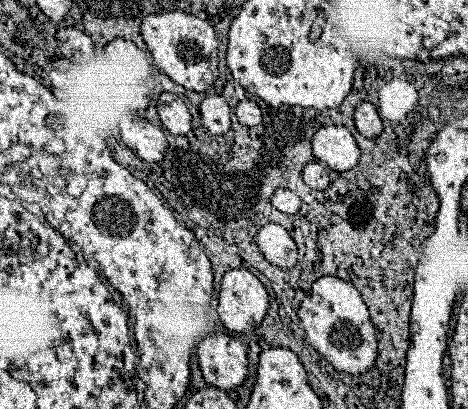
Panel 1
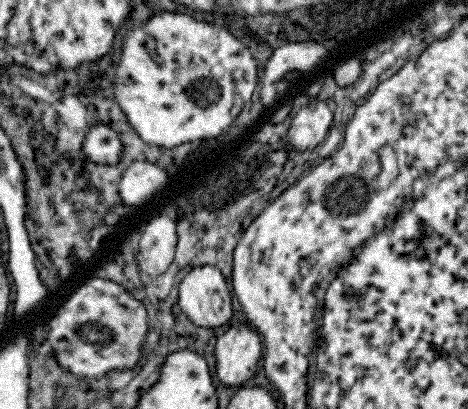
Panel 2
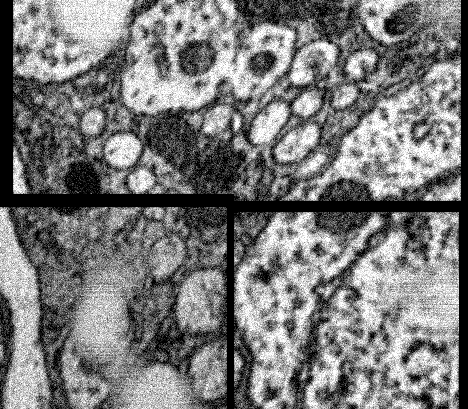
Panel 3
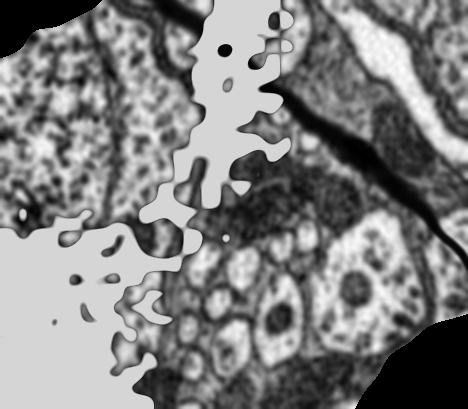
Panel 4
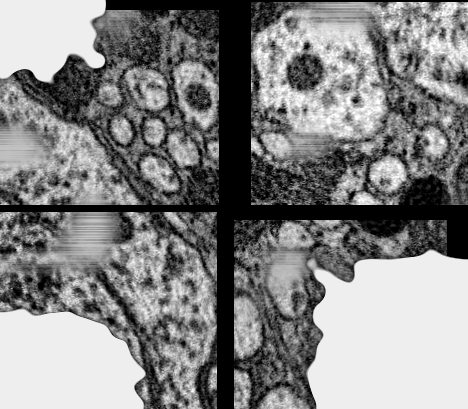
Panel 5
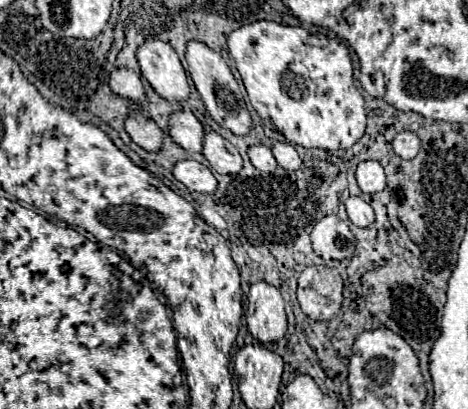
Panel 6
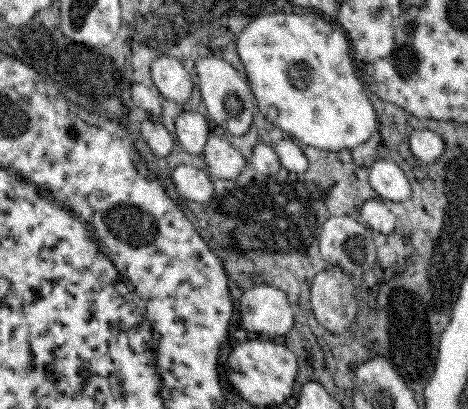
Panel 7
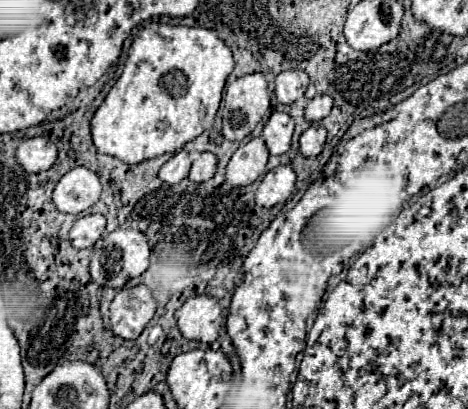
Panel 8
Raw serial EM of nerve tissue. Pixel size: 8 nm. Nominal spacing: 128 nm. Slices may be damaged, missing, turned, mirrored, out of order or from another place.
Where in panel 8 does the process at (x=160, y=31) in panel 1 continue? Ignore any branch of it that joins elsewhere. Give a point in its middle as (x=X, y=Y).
(x=243, y=103)

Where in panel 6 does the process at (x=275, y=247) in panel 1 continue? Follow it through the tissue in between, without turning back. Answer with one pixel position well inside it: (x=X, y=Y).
(x=320, y=289)

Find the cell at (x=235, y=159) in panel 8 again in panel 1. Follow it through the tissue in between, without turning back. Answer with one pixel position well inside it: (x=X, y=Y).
(x=174, y=115)

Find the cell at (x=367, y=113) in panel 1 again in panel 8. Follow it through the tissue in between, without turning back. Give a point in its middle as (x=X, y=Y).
(x=37, y=155)

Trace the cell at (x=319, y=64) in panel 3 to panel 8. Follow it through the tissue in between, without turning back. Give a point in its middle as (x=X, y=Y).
(x=290, y=86)

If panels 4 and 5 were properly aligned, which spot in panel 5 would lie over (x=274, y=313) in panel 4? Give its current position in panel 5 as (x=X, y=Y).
(x=188, y=95)

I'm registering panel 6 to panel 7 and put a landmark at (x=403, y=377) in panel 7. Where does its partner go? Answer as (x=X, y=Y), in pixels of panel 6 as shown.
(x=412, y=348)

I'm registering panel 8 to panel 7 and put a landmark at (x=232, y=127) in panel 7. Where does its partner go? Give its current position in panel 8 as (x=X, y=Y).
(x=245, y=126)

